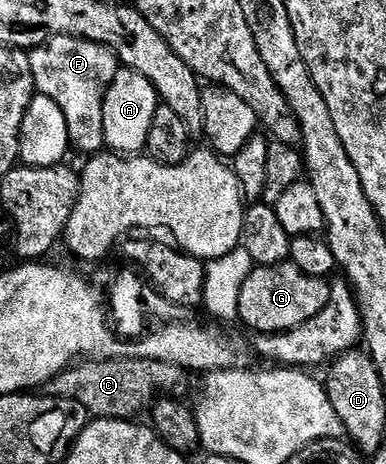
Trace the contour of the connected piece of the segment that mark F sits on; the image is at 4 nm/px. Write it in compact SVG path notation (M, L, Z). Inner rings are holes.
M53 36L29 53L34 87L60 106L68 126L69 147L75 152L98 154L106 148L104 98L118 69L117 54L108 46L79 36Z

